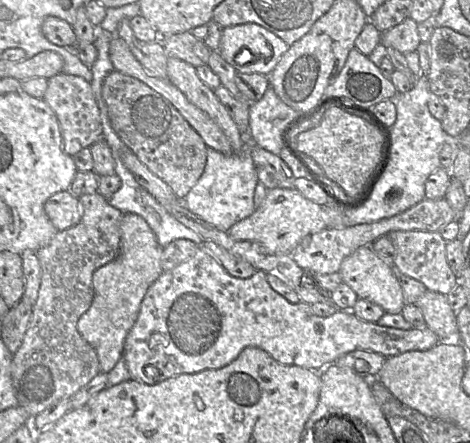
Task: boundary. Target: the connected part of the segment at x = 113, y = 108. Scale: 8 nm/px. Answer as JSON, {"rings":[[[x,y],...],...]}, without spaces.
{"rings":[[[113,70],[105,77],[101,93],[111,126],[124,145],[183,199],[206,165],[208,147],[200,135],[167,99],[134,77]]]}

